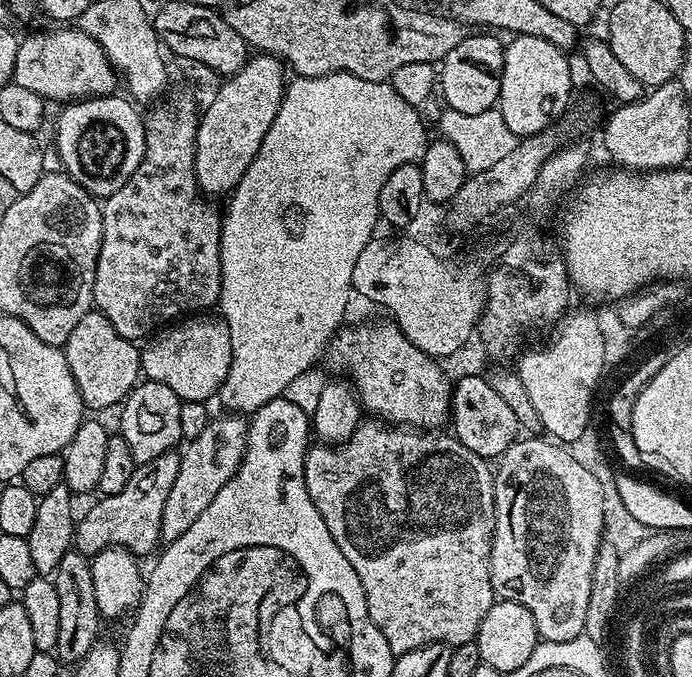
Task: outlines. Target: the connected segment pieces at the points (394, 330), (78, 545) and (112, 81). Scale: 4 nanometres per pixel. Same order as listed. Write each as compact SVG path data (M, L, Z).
M385 319L377 324L360 322L357 328L341 327L328 344L326 360L340 371L337 373L350 378L365 413L393 426L436 430L447 425L454 384L448 381L444 364L423 353L395 322Z
M176 450L158 454L158 458L145 464L137 464L124 489L118 490L118 494L100 496L97 504L85 516L79 517L74 541L75 551L92 558L112 545L120 545L137 558L144 558L147 552L155 553L156 544L161 543L162 509L166 506L170 489L174 487L174 478L178 478L179 465L180 452Z
M79 26L52 27L49 32L36 32L20 40L12 83L34 90L34 94L50 102L77 102L87 97L113 95L118 88L118 74L94 38Z

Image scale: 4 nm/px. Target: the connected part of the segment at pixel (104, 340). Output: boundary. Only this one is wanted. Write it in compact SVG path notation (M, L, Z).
M98 310L86 313L78 321L62 351L70 366L70 374L74 374L78 394L84 399L85 409L115 409L123 405L141 379L140 348L133 341L122 338L122 334L110 326L110 318Z

